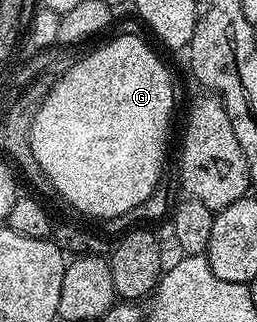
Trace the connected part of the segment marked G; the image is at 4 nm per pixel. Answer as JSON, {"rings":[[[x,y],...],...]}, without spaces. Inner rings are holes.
{"rings":[[[119,36],[116,40],[111,40],[108,44],[100,46],[96,52],[91,52],[87,57],[76,59],[75,64],[67,72],[56,79],[55,85],[51,88],[51,93],[43,99],[40,104],[33,130],[31,131],[31,149],[33,156],[39,163],[39,171],[47,180],[76,208],[79,212],[84,212],[87,216],[96,216],[99,222],[125,214],[133,210],[133,206],[141,206],[149,194],[164,179],[163,159],[167,156],[167,135],[171,132],[171,115],[175,112],[175,88],[171,85],[171,72],[163,65],[163,60],[142,40],[139,36]]]}

